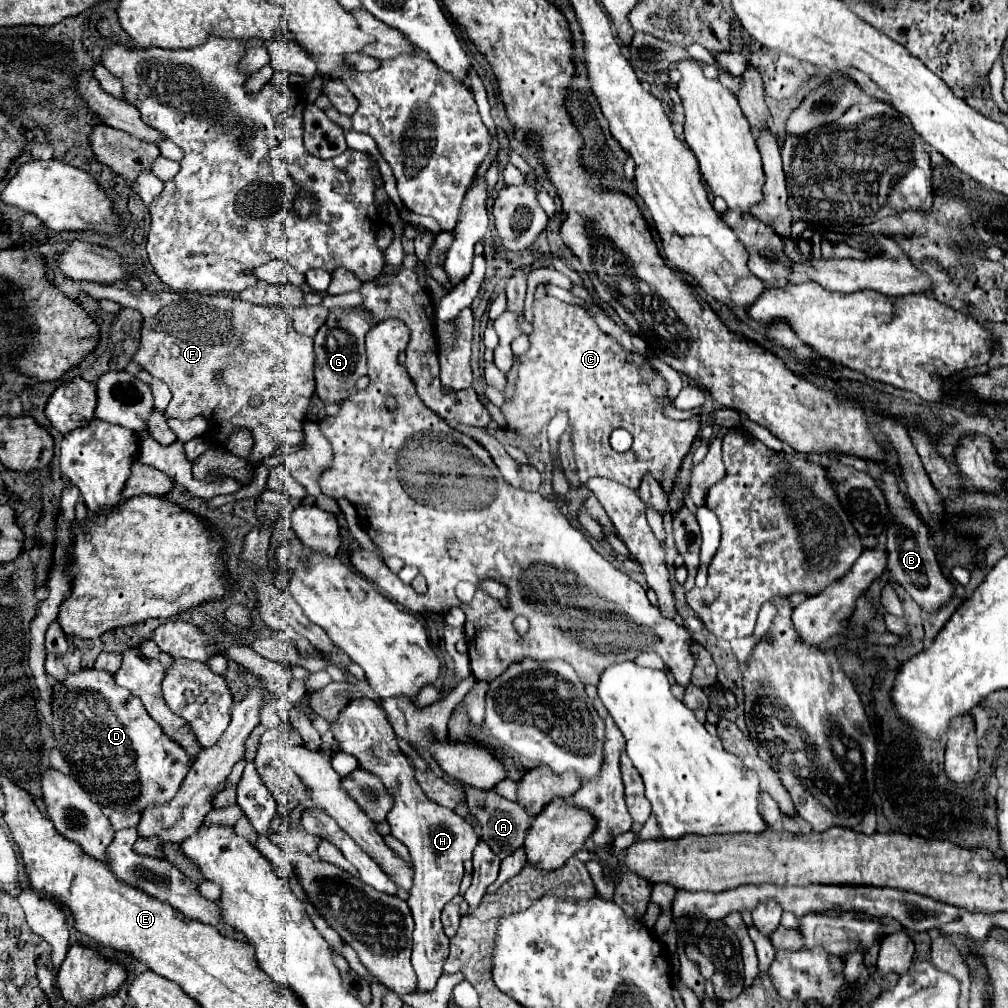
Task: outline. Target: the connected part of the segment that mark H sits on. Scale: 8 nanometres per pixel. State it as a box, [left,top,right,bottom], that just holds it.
[332,698,478,992]

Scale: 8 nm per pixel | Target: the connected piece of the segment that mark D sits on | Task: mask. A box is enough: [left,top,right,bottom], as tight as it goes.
[50,666,192,814]

